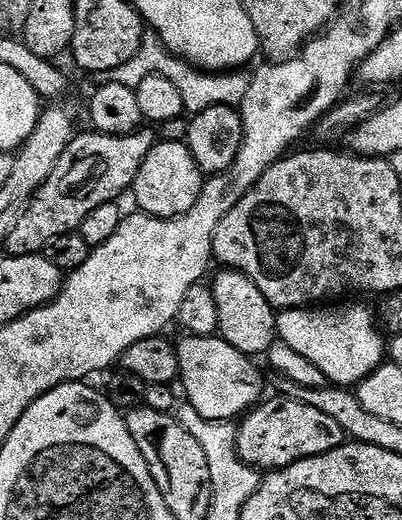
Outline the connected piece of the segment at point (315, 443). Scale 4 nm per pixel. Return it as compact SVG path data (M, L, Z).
M264 400L238 422L237 446L239 459L244 464L260 471L274 471L289 467L294 461L328 453L344 444L345 434L329 415L300 401L278 400Z

